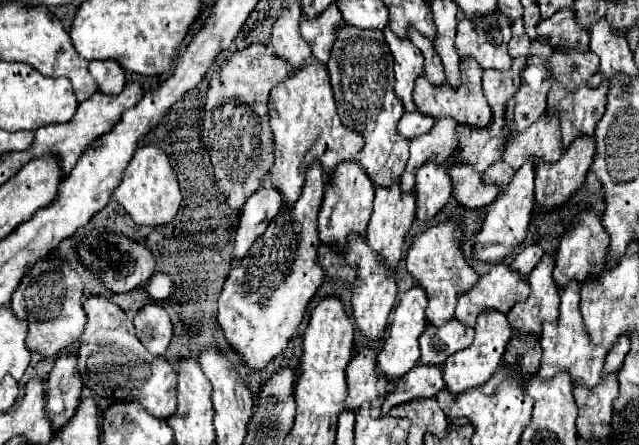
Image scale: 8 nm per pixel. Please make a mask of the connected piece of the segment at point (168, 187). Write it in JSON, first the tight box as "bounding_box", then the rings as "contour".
{"bounding_box":[113,146,183,226],"contour":[[[143,146],[135,150],[121,184],[113,192],[113,198],[127,210],[127,214],[139,226],[163,226],[173,222],[183,200],[171,162],[167,154],[157,146]]]}

